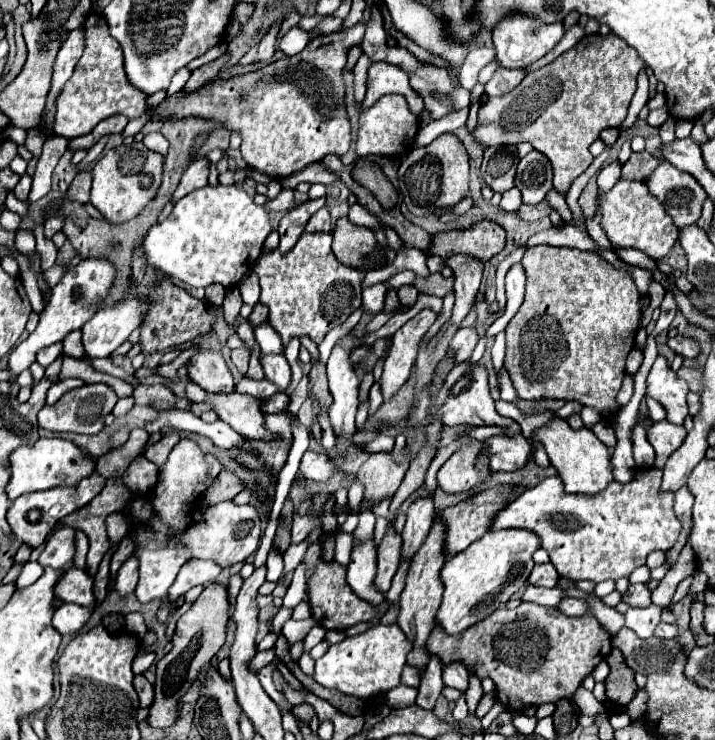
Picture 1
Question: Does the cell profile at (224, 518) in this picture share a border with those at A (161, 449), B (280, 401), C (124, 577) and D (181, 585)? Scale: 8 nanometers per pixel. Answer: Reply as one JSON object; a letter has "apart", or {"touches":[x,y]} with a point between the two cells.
{"A":{"touches":[170,453]},"B":"apart","C":{"touches":[138,571]},"D":{"touches":[186,562]}}

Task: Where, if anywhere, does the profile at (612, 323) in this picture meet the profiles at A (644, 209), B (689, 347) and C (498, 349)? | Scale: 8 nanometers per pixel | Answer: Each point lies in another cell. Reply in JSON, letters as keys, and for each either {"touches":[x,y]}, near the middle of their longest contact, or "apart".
{"A":"apart","B":"apart","C":{"touches":[505,346]}}

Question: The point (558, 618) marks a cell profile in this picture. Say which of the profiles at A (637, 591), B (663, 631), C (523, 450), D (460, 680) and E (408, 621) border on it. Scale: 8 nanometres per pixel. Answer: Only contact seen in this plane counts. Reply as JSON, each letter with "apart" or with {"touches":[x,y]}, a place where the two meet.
{"A":"apart","B":"apart","C":"apart","D":{"touches":[458,660]},"E":{"touches":[426,640]}}

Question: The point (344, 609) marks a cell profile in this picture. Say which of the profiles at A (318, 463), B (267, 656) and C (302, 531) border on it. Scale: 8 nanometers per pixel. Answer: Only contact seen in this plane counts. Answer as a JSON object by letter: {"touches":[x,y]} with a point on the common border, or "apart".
{"A":"apart","B":"apart","C":"apart"}

